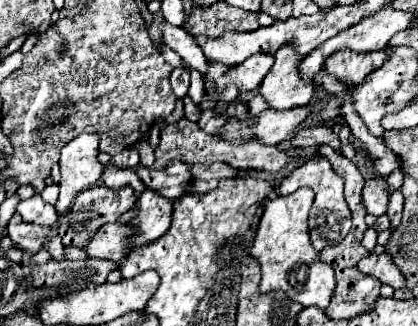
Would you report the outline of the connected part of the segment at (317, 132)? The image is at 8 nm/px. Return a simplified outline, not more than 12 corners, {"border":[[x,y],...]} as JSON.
{"border":[[306,127],[293,138],[295,148],[329,145],[341,152],[332,128]]}

